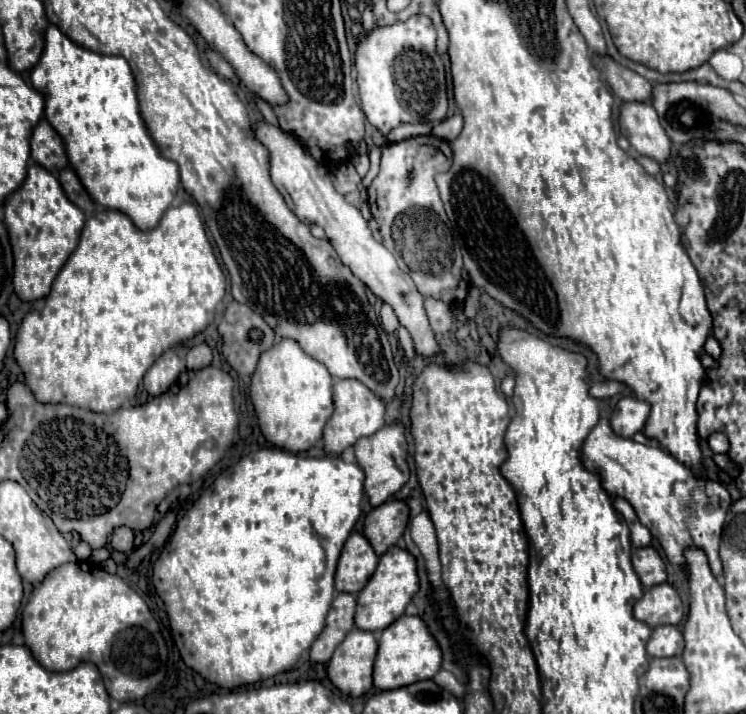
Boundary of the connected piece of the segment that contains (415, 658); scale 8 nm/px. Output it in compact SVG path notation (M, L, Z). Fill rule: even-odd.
M403 615L393 625L383 629L379 637L379 651L375 661L373 681L377 689L399 689L411 685L413 681L433 679L441 667L441 647L429 633L425 621L415 615Z

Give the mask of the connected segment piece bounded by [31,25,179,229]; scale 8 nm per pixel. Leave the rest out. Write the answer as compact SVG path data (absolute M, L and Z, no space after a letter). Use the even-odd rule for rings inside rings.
M49 25L45 33L45 49L41 61L33 67L31 83L45 97L45 117L53 129L61 133L69 161L81 177L85 189L89 189L93 201L109 209L125 209L125 213L129 213L129 217L133 217L141 229L153 229L179 189L179 171L177 163L165 159L149 135L149 129L139 111L135 77L127 59L89 51L73 43L55 25Z

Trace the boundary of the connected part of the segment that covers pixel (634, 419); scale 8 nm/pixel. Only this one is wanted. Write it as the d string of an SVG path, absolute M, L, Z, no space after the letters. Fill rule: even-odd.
M623 397L611 415L611 429L621 437L633 437L643 429L649 411L651 407L647 401L637 397Z

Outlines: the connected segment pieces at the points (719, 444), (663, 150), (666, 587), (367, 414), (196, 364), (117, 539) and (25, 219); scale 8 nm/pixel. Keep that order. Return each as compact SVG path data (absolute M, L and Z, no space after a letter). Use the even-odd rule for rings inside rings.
M711 433L707 443L709 443L713 453L727 453L727 449L729 449L729 441L727 441L727 437L723 433Z
M623 103L619 129L629 139L635 153L651 157L657 163L665 163L671 159L671 139L659 123L657 111L651 103Z
M661 583L643 593L633 607L633 613L649 627L677 625L683 619L683 603L669 583Z
M337 379L333 385L333 401L335 411L323 431L323 443L327 453L339 455L347 447L351 447L359 437L373 435L385 425L385 401L357 379Z
M201 343L187 353L187 369L203 369L211 365L211 359L213 359L211 349L205 343Z
M115 527L113 537L111 537L111 547L121 553L131 551L133 549L133 531L129 527Z
M37 163L29 167L25 183L5 201L3 209L15 257L15 293L23 301L43 299L49 295L55 275L79 243L79 235L85 225L85 213L67 199L59 179Z

